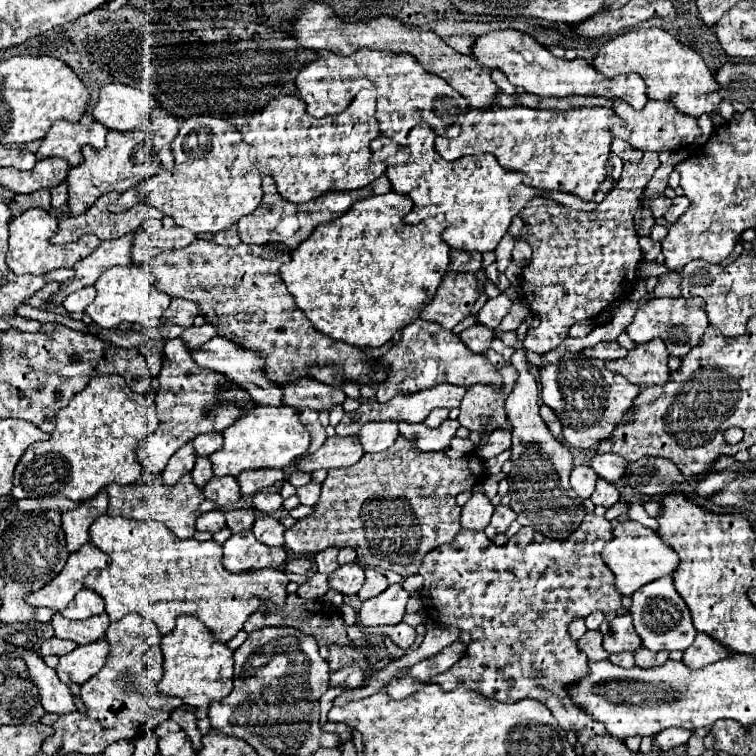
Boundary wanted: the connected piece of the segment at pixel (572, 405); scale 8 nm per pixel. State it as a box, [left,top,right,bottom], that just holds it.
[541,354,639,448]

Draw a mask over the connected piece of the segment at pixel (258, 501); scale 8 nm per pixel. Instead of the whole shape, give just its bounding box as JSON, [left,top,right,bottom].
[253,490,283,514]

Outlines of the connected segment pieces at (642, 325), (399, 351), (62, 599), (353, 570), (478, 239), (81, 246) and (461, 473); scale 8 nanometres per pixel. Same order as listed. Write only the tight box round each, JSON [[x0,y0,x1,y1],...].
[[625,296,709,358],[371,318,501,402],[25,542,109,612],[329,564,365,596],[385,126,597,252],[7,208,99,274],[285,434,485,564]]

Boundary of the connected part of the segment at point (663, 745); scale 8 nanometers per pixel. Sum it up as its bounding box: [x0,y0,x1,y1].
[655,728,691,750]

